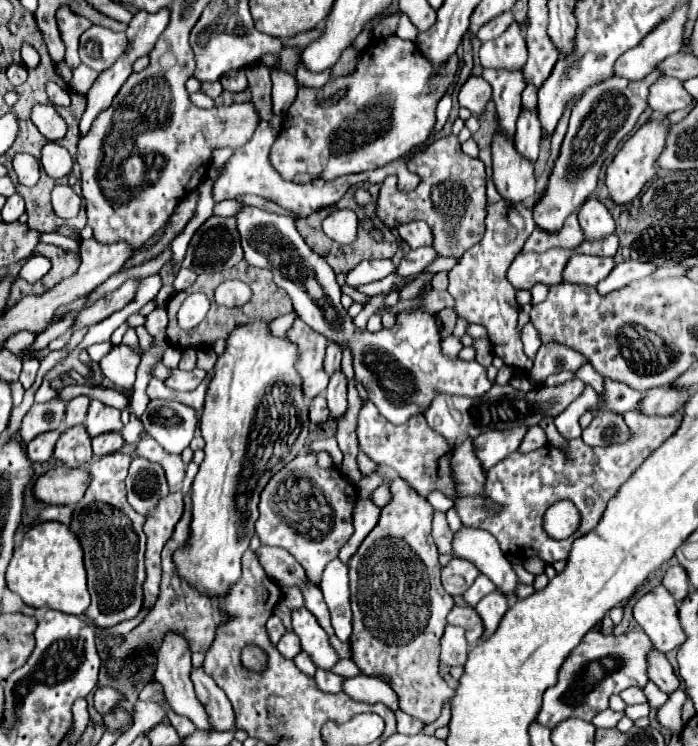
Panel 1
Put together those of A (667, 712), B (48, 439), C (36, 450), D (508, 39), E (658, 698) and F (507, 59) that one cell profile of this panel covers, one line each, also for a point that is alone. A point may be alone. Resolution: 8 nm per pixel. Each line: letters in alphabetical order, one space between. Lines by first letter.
A
B C
D F
E

